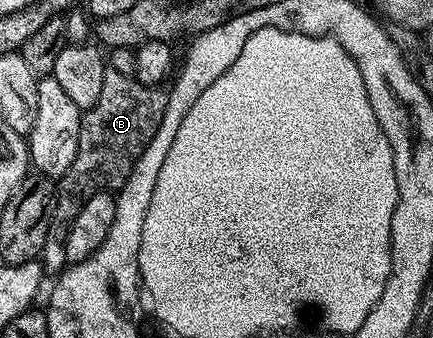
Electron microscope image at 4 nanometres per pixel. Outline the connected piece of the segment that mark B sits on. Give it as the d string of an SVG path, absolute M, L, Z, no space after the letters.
M107 69L104 73L100 101L88 108L82 117L76 161L72 161L72 169L68 169L68 173L56 183L53 222L40 256L40 262L47 272L58 273L67 266L64 229L70 226L76 213L80 213L84 200L98 191L116 193L124 181L128 181L132 165L136 165L140 153L144 153L164 117L167 92L162 89L158 85L142 83L133 74L113 69Z

